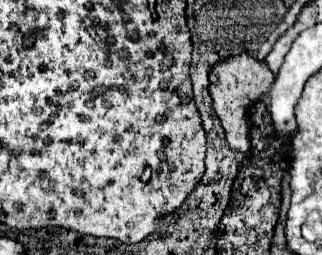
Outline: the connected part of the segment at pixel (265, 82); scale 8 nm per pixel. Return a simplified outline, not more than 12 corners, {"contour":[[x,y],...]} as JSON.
{"contour":[[252,54],[216,62],[210,96],[230,148],[248,152],[248,108],[274,74]]}

